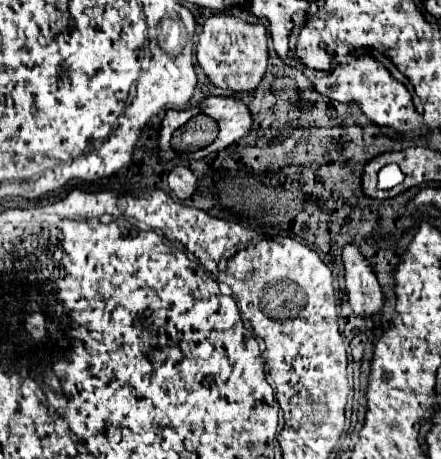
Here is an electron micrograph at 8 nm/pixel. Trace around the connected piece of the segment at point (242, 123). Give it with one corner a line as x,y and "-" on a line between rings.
209,96
201,102
199,110
215,118
219,124
219,136
213,140
213,144
201,150
201,156
227,148
243,134
247,134
253,126
253,116
249,108
237,96

